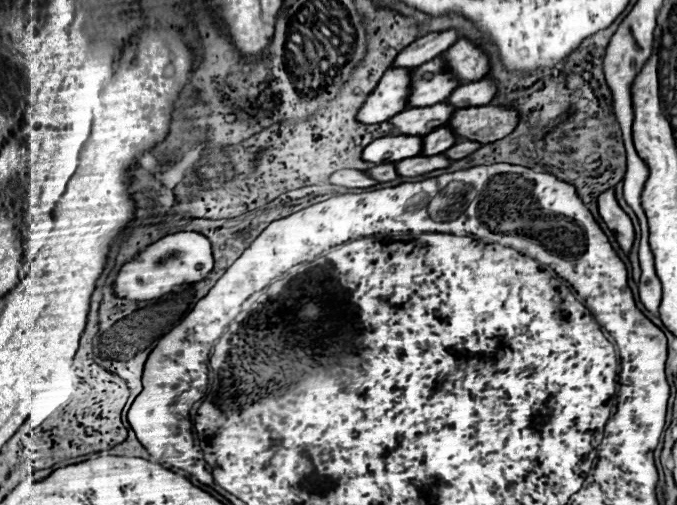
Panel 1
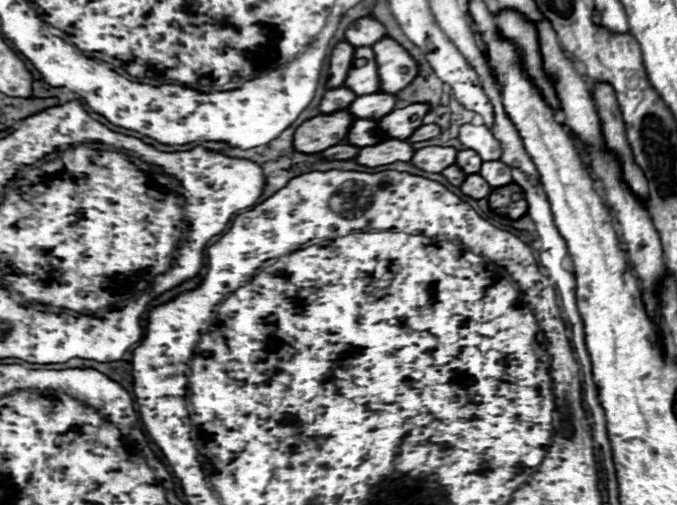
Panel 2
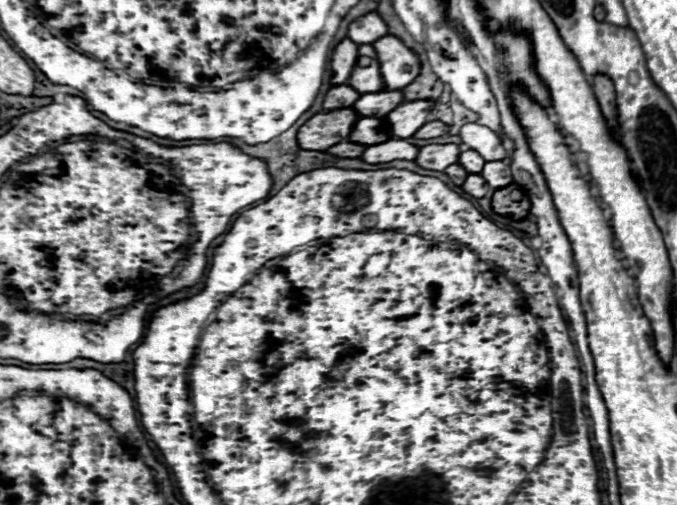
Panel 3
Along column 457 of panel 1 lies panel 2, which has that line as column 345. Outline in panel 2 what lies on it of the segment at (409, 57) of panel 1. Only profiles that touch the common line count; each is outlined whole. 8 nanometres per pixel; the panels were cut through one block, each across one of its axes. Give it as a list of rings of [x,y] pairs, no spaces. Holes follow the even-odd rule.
[[[372,16],[360,18],[354,24],[348,26],[348,30],[344,32],[344,40],[348,44],[352,44],[354,48],[362,48],[362,46],[372,46],[378,40],[382,40],[386,36],[386,32],[382,30],[382,24],[378,24],[378,20],[374,20]]]

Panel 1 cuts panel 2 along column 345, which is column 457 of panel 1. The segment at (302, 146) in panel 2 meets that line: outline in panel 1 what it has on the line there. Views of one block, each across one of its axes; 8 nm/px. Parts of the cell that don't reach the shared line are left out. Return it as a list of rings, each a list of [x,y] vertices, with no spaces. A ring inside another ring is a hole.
[[[460,108],[456,116],[450,118],[448,126],[458,140],[472,140],[480,144],[496,142],[510,134],[518,124],[518,112],[512,108]]]

